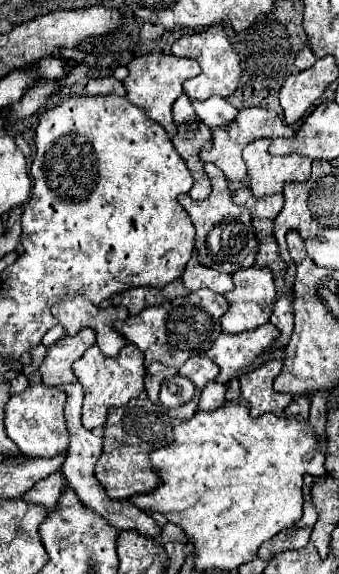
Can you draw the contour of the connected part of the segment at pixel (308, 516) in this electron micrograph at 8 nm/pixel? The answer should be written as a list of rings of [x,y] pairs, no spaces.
[[[305,500],[303,504],[303,516],[294,524],[294,528],[306,528],[306,526],[314,526],[318,518],[318,513],[311,500]]]

